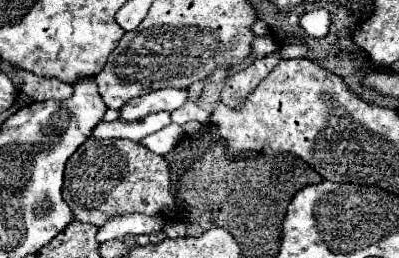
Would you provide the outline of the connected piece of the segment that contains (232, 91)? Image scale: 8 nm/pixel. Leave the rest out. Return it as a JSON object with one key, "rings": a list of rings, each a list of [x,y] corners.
{"rings":[[[269,53],[261,59],[255,59],[249,67],[235,71],[225,81],[225,87],[221,89],[219,101],[231,109],[242,106],[249,97],[249,93],[259,85],[261,79],[265,79],[265,75],[271,71],[273,65],[279,63],[279,59],[281,59],[279,53]]]}

